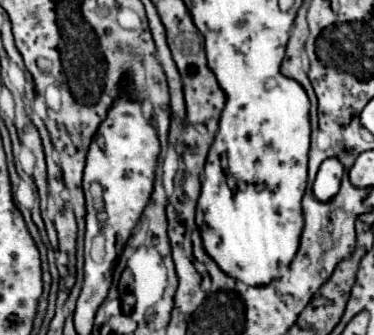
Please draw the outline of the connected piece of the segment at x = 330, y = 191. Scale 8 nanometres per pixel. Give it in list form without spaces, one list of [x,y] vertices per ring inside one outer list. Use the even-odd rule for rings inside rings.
[[[336,157],[326,159],[316,175],[314,181],[314,195],[318,201],[330,201],[340,191],[340,181],[344,175],[344,167]]]

